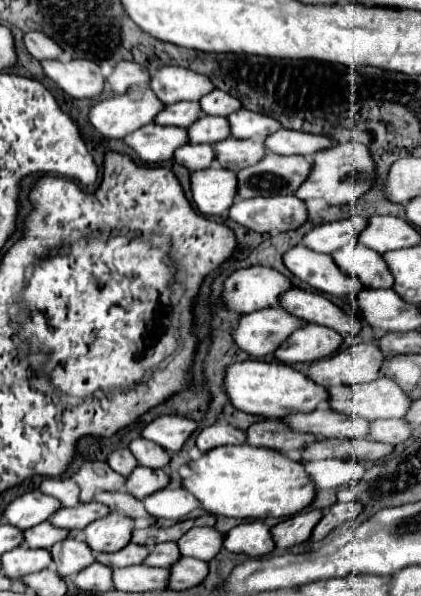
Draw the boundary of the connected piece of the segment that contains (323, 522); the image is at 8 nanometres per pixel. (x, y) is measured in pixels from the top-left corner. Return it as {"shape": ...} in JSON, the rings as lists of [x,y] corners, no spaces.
{"shape":[[[355,500],[355,502],[335,502],[327,512],[325,516],[319,520],[319,524],[313,528],[311,532],[311,540],[323,540],[333,528],[337,528],[339,524],[347,522],[347,520],[353,520],[359,516],[361,512],[361,504]]]}

